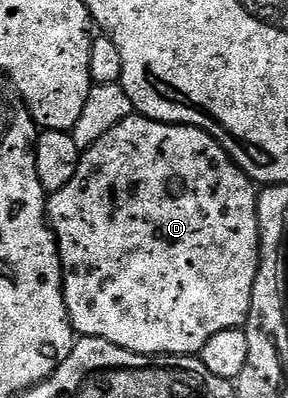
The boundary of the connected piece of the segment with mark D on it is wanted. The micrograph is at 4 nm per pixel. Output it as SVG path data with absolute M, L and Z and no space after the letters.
M134 115L111 127L103 139L82 152L79 167L75 175L71 175L71 183L52 194L47 201L47 220L53 234L57 236L57 250L61 256L61 285L65 289L65 306L74 334L107 339L107 343L115 343L115 347L123 347L145 357L187 357L200 354L207 339L219 335L219 331L242 328L251 307L251 291L255 287L255 275L259 271L261 258L258 192L258 186L230 159L228 151L210 133L193 125L167 125L164 121Z

